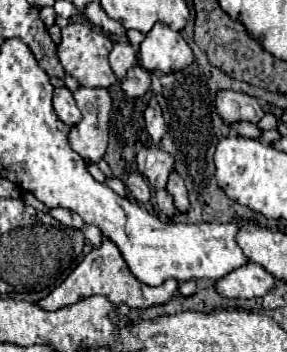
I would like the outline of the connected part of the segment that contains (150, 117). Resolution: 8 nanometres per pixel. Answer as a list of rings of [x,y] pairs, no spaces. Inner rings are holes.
[[[151,106],[145,110],[145,126],[147,126],[147,132],[149,132],[149,136],[153,138],[153,142],[159,142],[161,138],[163,138],[163,132],[167,130],[165,128],[165,120],[163,120],[163,116],[161,116],[161,112],[159,110],[153,110]]]

